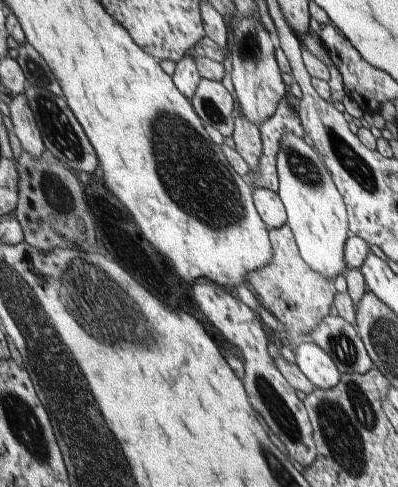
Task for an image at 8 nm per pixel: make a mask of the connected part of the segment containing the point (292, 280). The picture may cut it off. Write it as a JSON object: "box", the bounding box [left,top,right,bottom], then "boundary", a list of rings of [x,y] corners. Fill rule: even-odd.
{"box":[247,225,338,335],"boundary":[[[289,225],[268,229],[268,235],[273,258],[262,269],[250,273],[247,279],[251,282],[262,307],[285,324],[287,330],[293,330],[295,334],[309,335],[318,327],[318,323],[330,315],[329,310],[338,293],[335,289],[335,278],[330,279],[307,266]]]}

